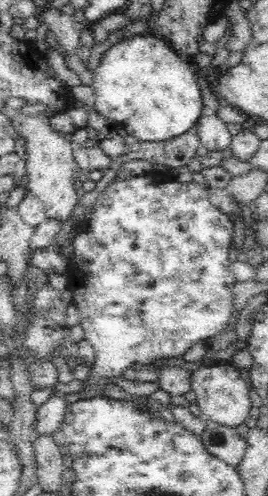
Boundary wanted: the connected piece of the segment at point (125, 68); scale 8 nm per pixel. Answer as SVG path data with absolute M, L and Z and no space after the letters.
M146 32L119 40L109 47L94 70L94 108L109 123L123 124L131 136L143 141L165 141L193 131L198 119L207 111L203 106L200 85L195 81L196 71L190 61L184 60L166 41Z

